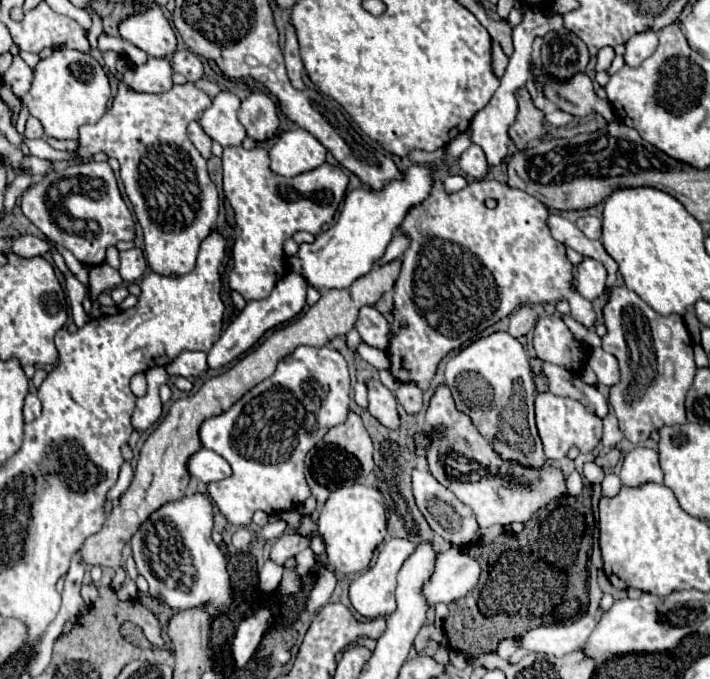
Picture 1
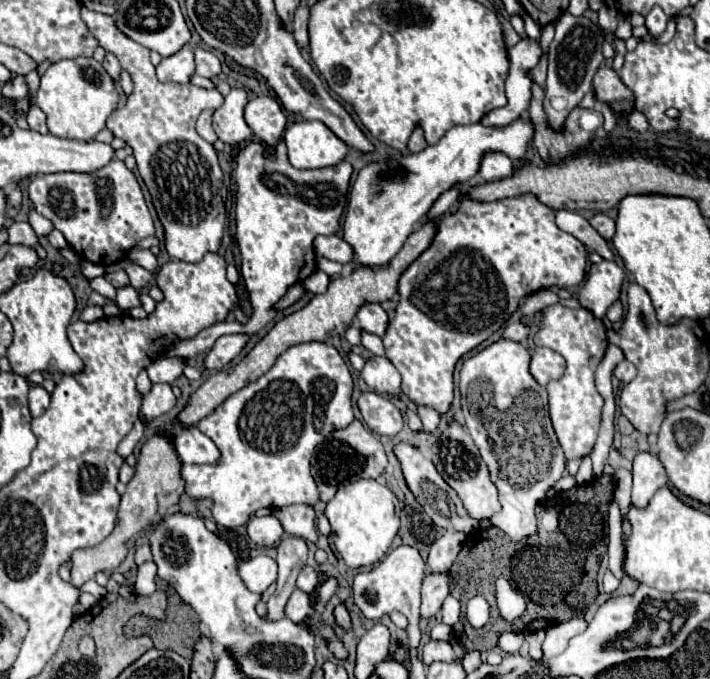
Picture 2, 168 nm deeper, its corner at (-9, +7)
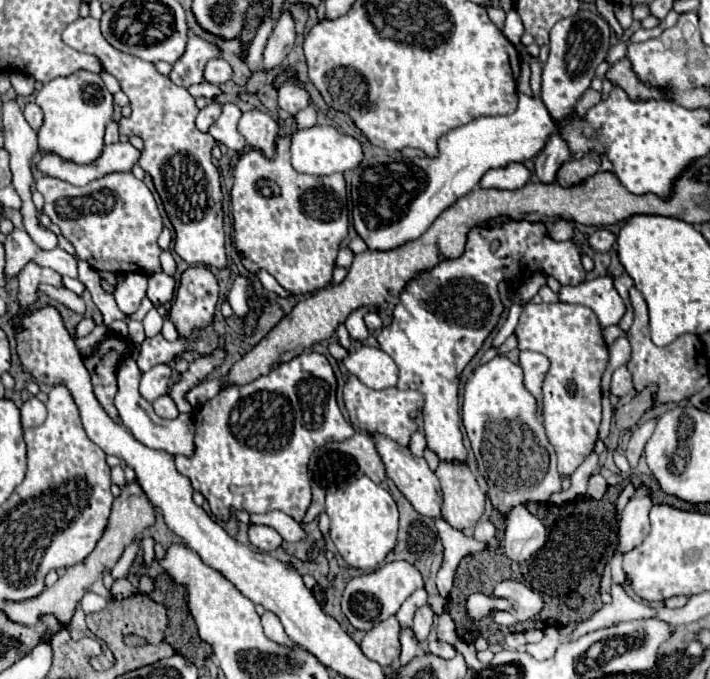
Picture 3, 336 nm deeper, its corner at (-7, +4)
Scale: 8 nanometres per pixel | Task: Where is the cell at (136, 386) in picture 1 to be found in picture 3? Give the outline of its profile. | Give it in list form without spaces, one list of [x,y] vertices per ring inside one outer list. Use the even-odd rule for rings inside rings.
[[[124,360],[120,366],[118,366],[118,372],[116,372],[116,380],[118,380],[118,392],[114,396],[114,406],[118,410],[118,416],[120,416],[120,422],[124,424],[126,430],[132,432],[132,436],[146,444],[148,448],[154,448],[154,450],[166,450],[170,454],[186,454],[190,456],[194,452],[194,424],[190,420],[190,414],[180,414],[176,420],[164,420],[160,418],[152,404],[146,402],[140,392],[138,392],[138,384],[140,384],[140,376],[142,372],[138,370],[136,362],[134,360]]]

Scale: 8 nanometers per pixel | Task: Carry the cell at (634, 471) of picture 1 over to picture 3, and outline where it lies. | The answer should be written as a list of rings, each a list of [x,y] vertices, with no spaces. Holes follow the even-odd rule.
[[[638,488],[626,508],[622,510],[620,516],[620,526],[618,526],[618,554],[626,554],[634,550],[650,532],[650,520],[648,512],[652,508],[652,500],[648,496],[646,488]]]

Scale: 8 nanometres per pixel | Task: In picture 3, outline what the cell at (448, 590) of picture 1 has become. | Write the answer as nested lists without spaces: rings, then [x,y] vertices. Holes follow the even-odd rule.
[[[422,606],[422,608],[416,610],[412,630],[414,630],[418,642],[424,642],[424,640],[428,638],[430,628],[432,628],[432,622],[434,622],[434,612],[432,612],[428,606]]]

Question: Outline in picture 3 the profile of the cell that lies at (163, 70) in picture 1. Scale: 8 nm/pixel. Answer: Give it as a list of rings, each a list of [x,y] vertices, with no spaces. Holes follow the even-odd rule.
[[[190,34],[184,56],[172,66],[170,80],[182,88],[200,84],[204,80],[202,70],[204,70],[206,62],[212,58],[218,58],[218,56],[220,56],[220,48],[216,44],[206,42],[206,40],[198,38],[196,34]]]

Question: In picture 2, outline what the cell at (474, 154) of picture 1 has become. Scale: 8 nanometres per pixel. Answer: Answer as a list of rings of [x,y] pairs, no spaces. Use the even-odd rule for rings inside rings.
[[[484,153],[484,161],[480,163],[478,175],[484,181],[496,181],[512,175],[512,171],[512,161],[510,157],[504,157],[504,153]]]

